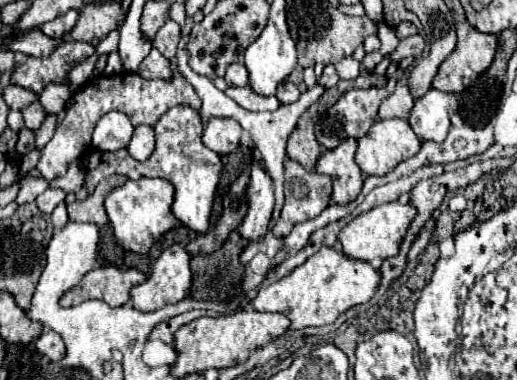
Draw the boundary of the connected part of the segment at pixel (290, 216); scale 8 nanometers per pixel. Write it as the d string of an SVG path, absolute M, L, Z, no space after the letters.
M285 162L285 204L273 234L283 238L299 222L319 216L331 198L331 178L325 174L309 172L299 162Z

